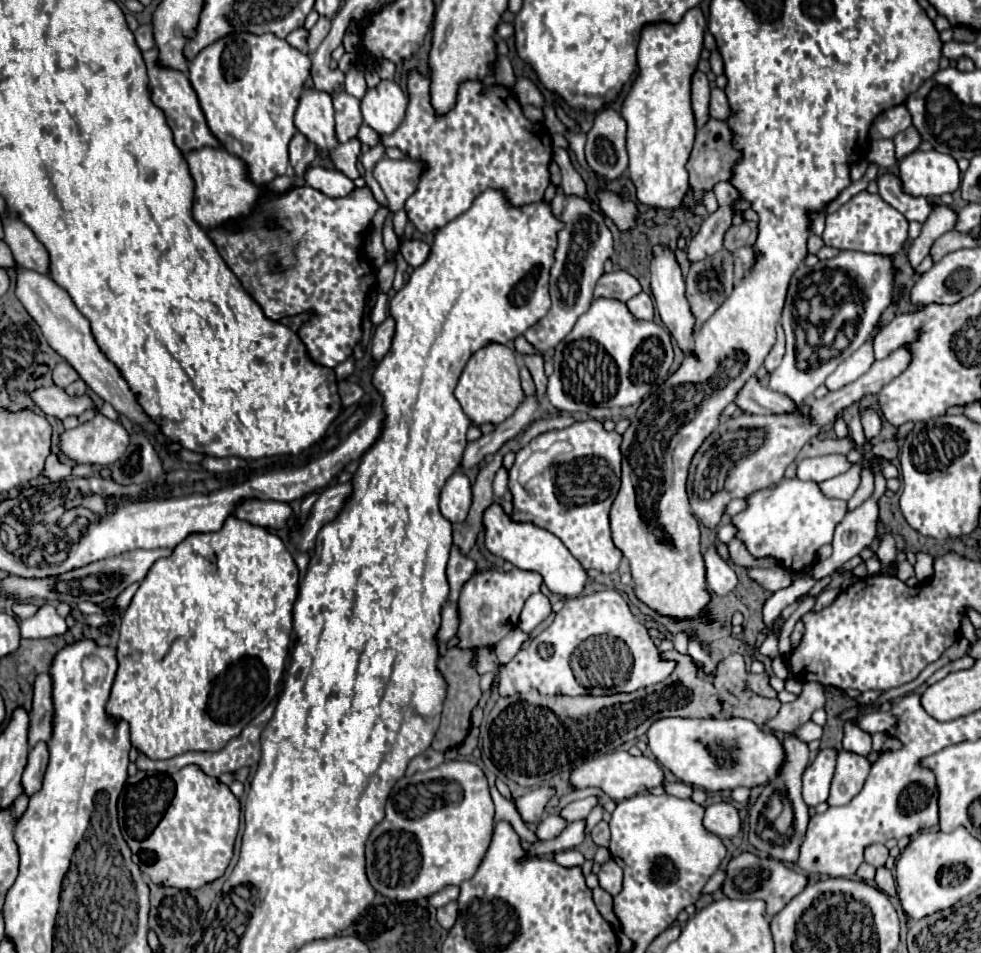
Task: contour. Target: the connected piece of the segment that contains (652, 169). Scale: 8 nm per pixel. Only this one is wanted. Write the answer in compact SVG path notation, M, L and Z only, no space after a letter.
M699 6L691 8L677 24L671 24L671 22L655 22L655 24L645 24L643 30L641 30L641 38L639 38L639 46L637 46L637 78L629 90L629 94L625 96L623 104L621 104L621 116L623 120L627 122L627 152L629 152L629 176L633 180L633 184L637 186L637 200L643 202L643 204L649 204L649 206L655 206L655 208L665 208L665 210L673 210L677 206L683 204L683 198L689 190L689 176L687 176L687 158L691 154L691 144L695 140L695 118L693 118L693 112L691 112L691 76L695 74L697 70L697 62L699 62L699 54L703 50L703 34L705 34L705 16L703 16L703 10Z

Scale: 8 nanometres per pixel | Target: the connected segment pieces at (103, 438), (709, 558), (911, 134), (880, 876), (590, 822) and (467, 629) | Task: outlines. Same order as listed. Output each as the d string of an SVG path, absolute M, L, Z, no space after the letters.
M103 414L61 434L61 450L79 464L109 466L121 458L127 446L129 432Z
M713 542L703 552L703 560L705 560L705 580L707 580L707 588L713 594L727 596L737 586L737 576L731 570L731 566L717 554L717 544L719 542Z
M911 126L911 128L907 128L905 132L899 132L899 134L893 138L893 144L895 144L897 158L901 160L903 156L907 156L907 154L911 154L913 150L919 148L919 144L921 144L921 136L919 136L919 132Z
M881 866L881 868L877 870L875 884L877 884L877 888L879 888L881 892L885 892L887 896L897 896L897 890L895 890L895 878L891 876L891 872L889 872L885 866Z
M597 805L586 818L586 834L590 834L593 828L603 819L603 808Z
M513 568L511 572L485 570L485 572L473 574L465 582L461 596L457 600L457 612L459 612L457 648L473 650L473 656L475 656L475 650L479 650L479 648L493 648L495 642L505 636L507 628L517 626L525 600L531 594L539 592L541 584L543 584L543 578L537 572L521 570L521 568Z

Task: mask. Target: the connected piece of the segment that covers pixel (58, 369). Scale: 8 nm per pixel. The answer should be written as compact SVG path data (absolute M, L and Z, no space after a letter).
M61 360L55 368L53 368L53 382L59 388L67 388L71 382L75 382L79 378L79 374L75 372L75 368L71 368L65 360Z

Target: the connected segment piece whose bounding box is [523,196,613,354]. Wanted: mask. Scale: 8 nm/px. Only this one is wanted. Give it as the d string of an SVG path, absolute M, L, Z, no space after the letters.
M569 196L561 220L565 222L565 228L559 232L559 246L555 252L555 264L551 268L549 280L549 294L553 304L549 312L523 334L539 354L555 348L567 336L567 332L571 332L575 320L589 310L593 302L593 288L603 274L605 260L613 252L613 236L605 226L605 218L593 212L583 198Z

